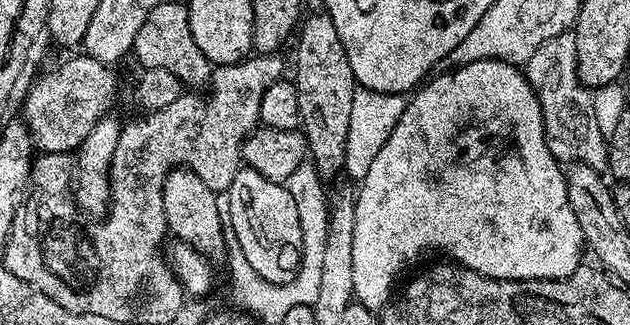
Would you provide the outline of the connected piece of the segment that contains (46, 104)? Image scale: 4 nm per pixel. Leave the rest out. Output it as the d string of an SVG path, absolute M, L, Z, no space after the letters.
M82 52L79 58L70 58L58 66L58 71L50 70L34 82L34 87L26 94L26 103L22 106L21 117L30 130L35 147L44 154L70 154L91 132L101 117L115 109L114 97L118 94L118 78L107 63L96 60L92 55Z

